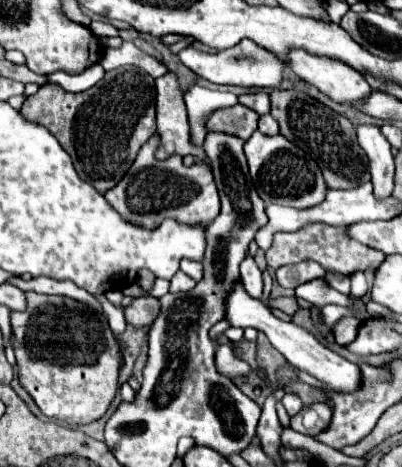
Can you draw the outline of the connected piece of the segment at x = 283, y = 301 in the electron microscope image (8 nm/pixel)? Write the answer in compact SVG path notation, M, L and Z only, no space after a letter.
M277 298L277 300L269 300L269 304L277 310L283 310L285 314L293 316L297 310L299 310L299 304L297 304L297 298Z

